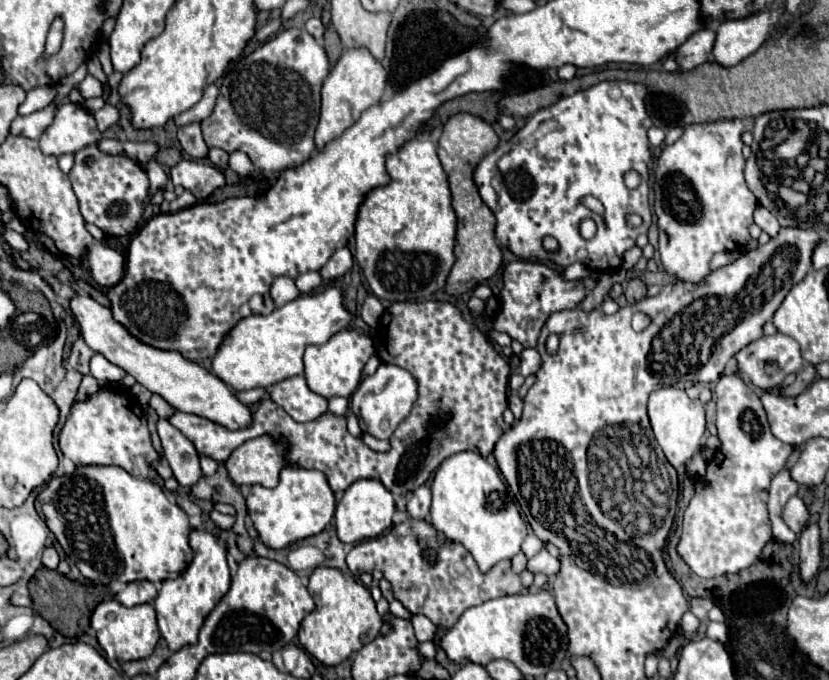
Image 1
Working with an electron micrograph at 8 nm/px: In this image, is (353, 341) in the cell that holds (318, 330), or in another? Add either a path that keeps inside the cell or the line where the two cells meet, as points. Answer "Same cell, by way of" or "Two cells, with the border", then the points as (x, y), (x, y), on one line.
Two cells, with the border (304, 375), (303, 358), (305, 350), (310, 345), (325, 344), (337, 332), (349, 327)

